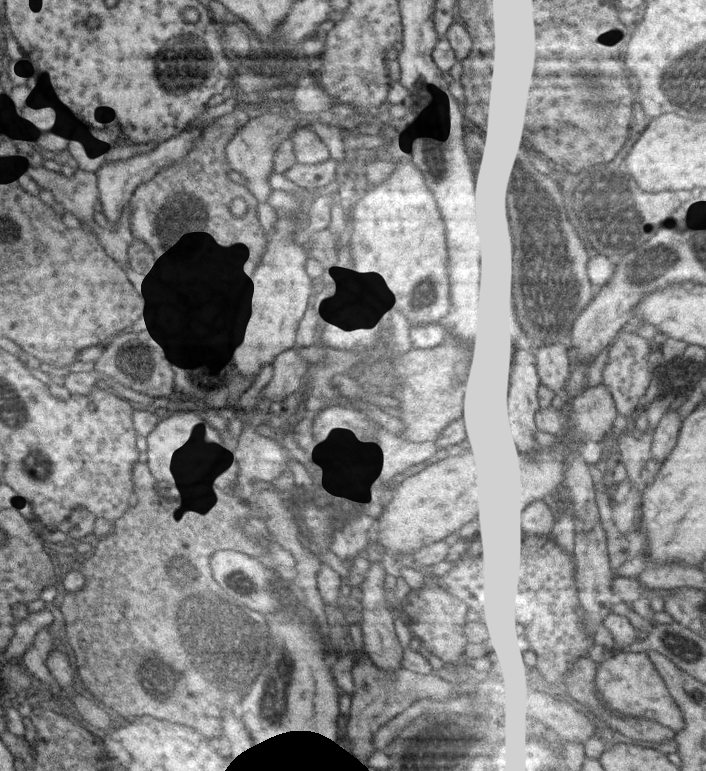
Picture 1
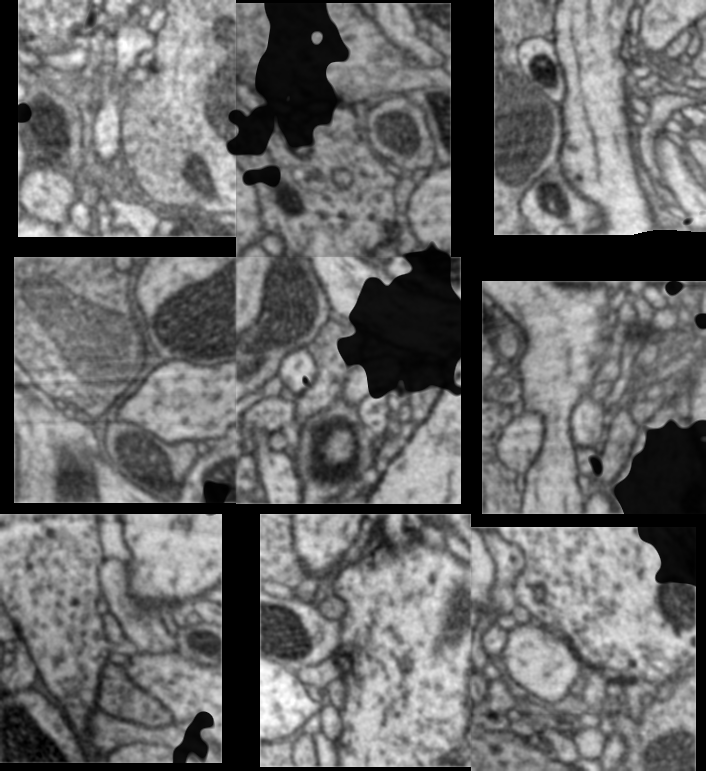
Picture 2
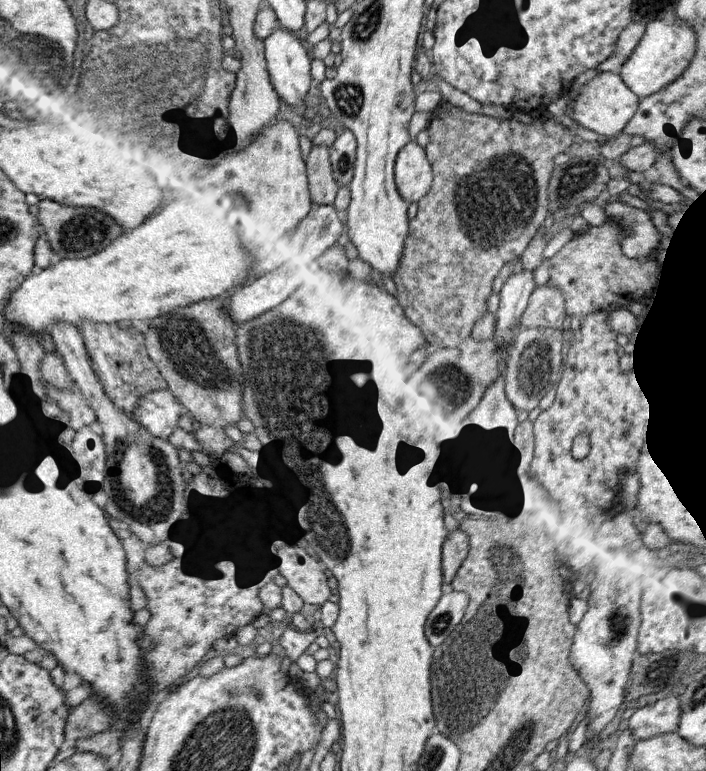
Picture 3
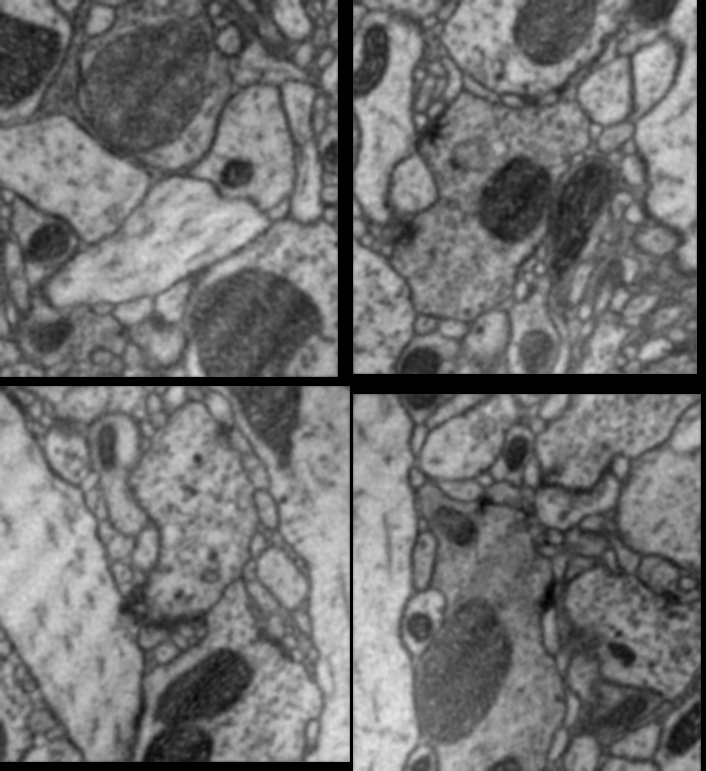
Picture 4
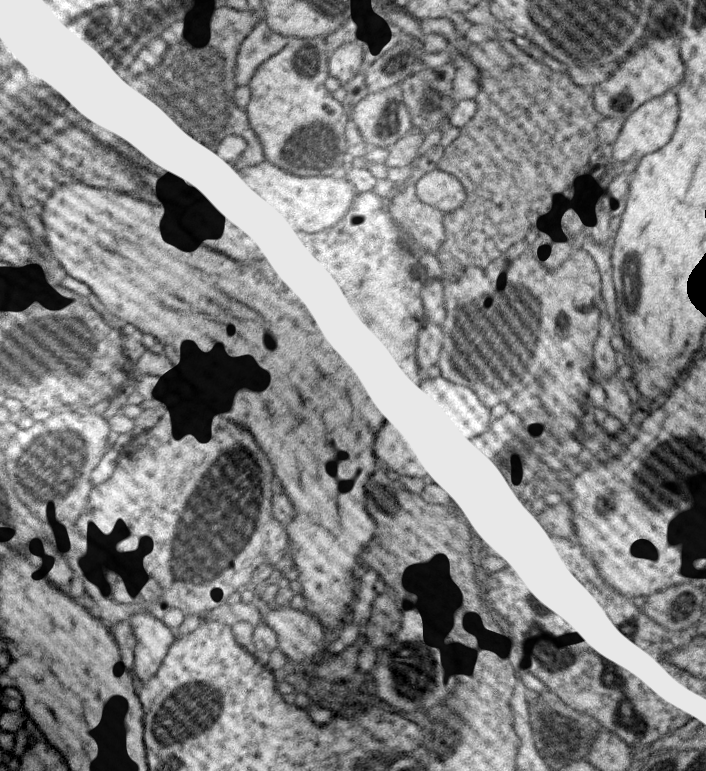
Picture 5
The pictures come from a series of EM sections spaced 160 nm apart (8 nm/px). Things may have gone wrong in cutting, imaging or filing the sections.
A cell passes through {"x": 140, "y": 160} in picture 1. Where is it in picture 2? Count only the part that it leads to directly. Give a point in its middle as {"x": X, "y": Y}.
{"x": 393, "y": 16}

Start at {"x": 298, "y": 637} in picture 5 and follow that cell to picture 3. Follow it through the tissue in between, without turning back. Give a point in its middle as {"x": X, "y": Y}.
{"x": 302, "y": 570}

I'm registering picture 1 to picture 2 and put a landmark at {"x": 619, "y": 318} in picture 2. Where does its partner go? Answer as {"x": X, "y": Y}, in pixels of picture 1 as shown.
{"x": 331, "y": 58}

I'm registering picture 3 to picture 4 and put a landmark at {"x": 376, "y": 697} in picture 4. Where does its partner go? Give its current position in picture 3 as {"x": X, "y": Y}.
{"x": 400, "y": 697}

